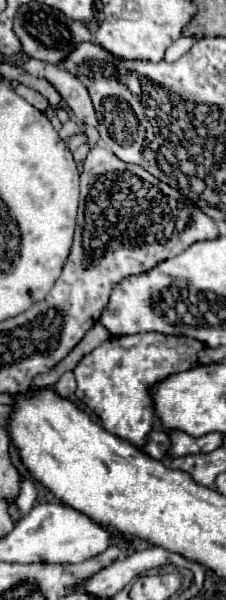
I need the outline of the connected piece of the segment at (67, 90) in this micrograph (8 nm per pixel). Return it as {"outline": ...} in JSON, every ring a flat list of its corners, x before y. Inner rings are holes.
{"outline":[[29,60,23,66,31,76,37,78,45,78,53,84,53,88,57,88,57,92,61,94,61,98,65,100,65,104,69,106,69,110,73,112,73,116,87,124,87,126,97,126,97,116,91,104,91,98,87,94,87,88,75,78,71,76,67,70,63,70,57,64,49,64,49,62,41,62,41,60]]}

